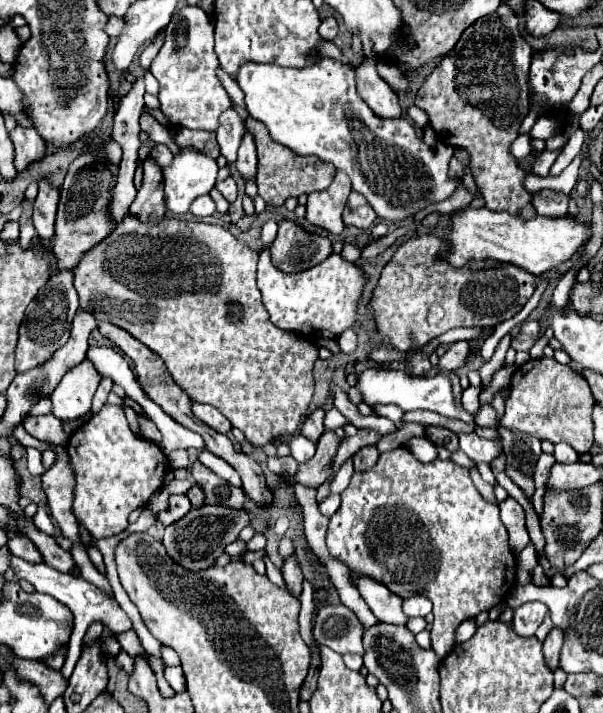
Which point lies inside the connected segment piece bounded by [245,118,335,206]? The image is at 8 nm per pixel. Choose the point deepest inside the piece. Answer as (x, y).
(278, 178)

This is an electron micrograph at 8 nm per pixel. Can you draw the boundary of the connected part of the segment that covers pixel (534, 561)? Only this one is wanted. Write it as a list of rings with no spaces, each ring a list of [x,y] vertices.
[[[530,541],[527,547],[525,547],[516,557],[517,567],[520,569],[532,572],[532,570],[538,565],[538,555],[536,548]]]

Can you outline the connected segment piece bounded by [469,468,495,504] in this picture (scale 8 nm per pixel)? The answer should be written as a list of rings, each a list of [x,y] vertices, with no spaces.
[[[471,468],[469,472],[471,472],[471,480],[473,480],[473,484],[477,486],[477,490],[481,492],[483,500],[485,500],[485,502],[489,502],[489,504],[495,504],[495,496],[493,496],[493,486],[485,484],[485,482],[481,480],[481,476],[479,476],[479,472],[477,472],[475,468]]]

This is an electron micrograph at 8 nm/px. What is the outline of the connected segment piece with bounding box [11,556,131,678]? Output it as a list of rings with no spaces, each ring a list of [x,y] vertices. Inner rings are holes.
[[[11,556],[11,568],[15,570],[17,578],[25,578],[27,582],[31,582],[35,586],[37,592],[43,592],[43,594],[49,594],[53,596],[55,600],[59,600],[61,604],[65,604],[73,616],[75,616],[75,624],[73,624],[73,634],[71,634],[71,640],[69,640],[69,648],[67,648],[67,654],[65,654],[65,662],[63,662],[63,676],[69,678],[73,668],[75,668],[75,662],[79,660],[79,654],[81,654],[81,646],[83,646],[83,636],[87,632],[87,628],[93,624],[93,622],[103,622],[105,628],[109,628],[113,634],[119,634],[119,632],[125,632],[125,630],[131,630],[131,620],[127,618],[127,614],[121,610],[121,606],[117,604],[117,600],[113,596],[109,596],[107,592],[95,588],[91,582],[85,582],[81,576],[73,576],[73,574],[61,574],[59,570],[53,570],[51,566],[47,564],[29,564],[17,556]]]

